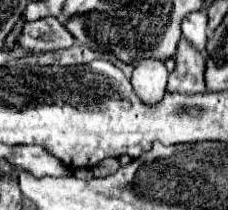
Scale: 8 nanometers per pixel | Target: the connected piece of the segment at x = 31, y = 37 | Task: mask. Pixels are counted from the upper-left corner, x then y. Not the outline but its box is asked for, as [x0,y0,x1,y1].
[17,17,75,51]

